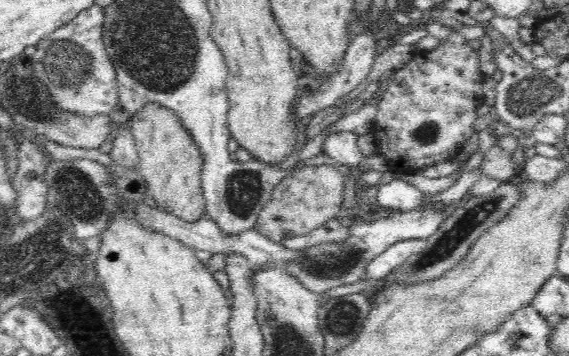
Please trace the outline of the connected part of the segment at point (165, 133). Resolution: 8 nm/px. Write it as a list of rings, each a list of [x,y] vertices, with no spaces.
[[[146,103],[131,117],[130,123],[139,156],[138,172],[146,182],[151,204],[188,223],[202,219],[206,206],[201,176],[204,160],[182,121],[169,109],[157,103]]]

